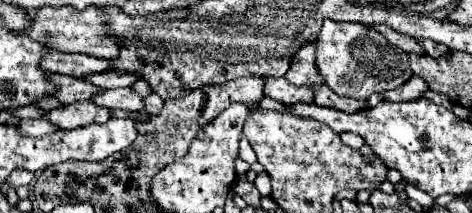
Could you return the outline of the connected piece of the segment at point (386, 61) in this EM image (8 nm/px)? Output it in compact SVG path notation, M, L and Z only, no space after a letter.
M326 19L316 39L316 67L326 85L352 99L368 99L372 93L396 89L412 77L408 53L388 43L378 31L362 23L338 23Z

